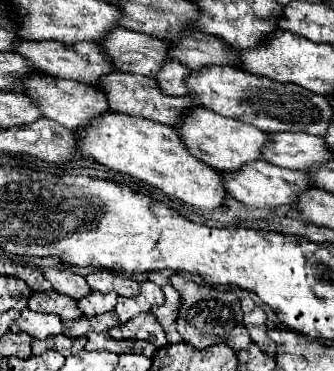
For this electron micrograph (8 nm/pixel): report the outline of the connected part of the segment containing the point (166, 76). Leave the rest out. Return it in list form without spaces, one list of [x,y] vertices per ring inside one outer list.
[[[166,61],[166,65],[162,65],[162,69],[156,75],[158,89],[162,89],[162,93],[170,97],[184,97],[186,95],[184,77],[188,75],[190,69],[186,69],[186,65],[178,65],[178,61]]]

